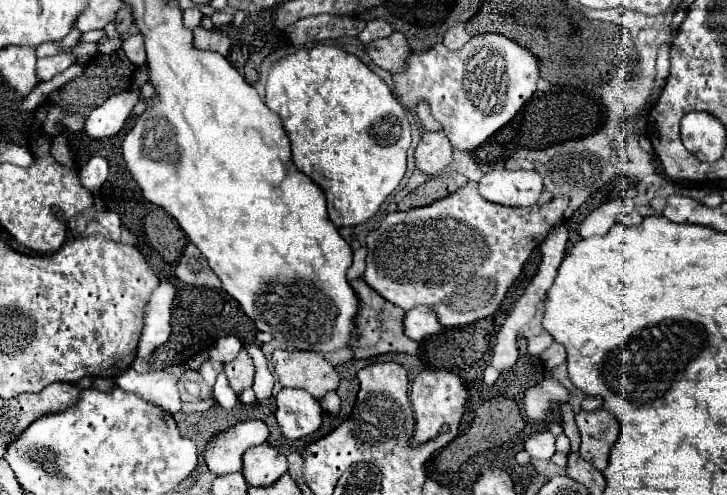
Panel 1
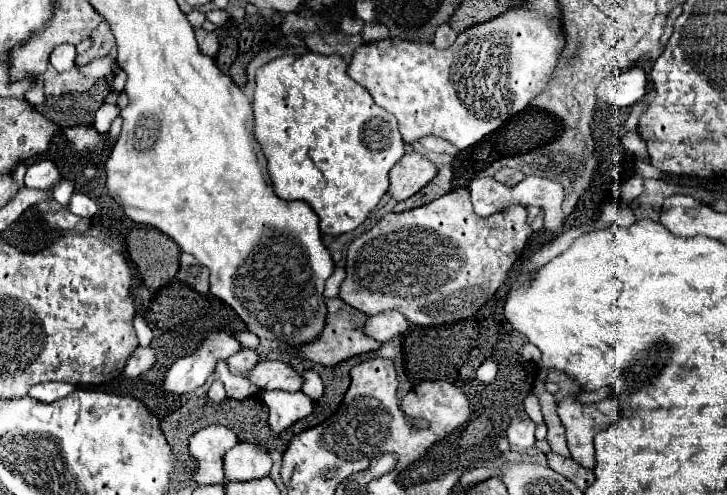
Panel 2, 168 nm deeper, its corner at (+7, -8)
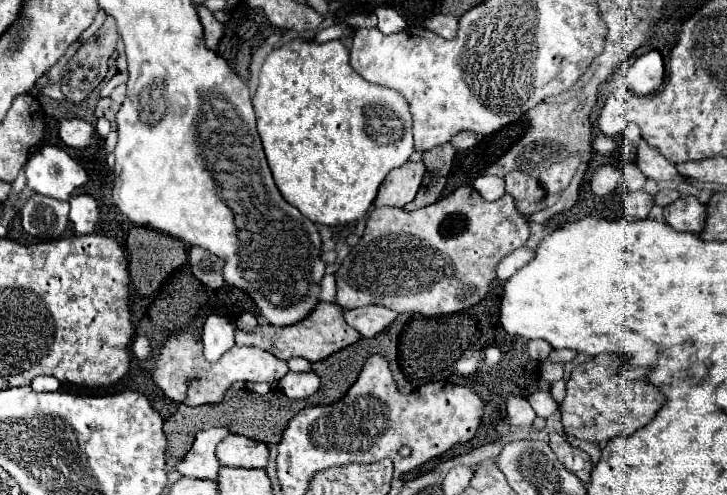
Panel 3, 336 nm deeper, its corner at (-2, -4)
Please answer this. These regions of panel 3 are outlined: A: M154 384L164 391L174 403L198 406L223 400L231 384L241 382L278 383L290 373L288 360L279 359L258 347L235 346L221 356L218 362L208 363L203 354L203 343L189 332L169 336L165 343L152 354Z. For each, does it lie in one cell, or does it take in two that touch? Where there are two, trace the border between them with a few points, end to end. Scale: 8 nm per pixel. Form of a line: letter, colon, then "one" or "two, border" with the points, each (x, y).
A: one

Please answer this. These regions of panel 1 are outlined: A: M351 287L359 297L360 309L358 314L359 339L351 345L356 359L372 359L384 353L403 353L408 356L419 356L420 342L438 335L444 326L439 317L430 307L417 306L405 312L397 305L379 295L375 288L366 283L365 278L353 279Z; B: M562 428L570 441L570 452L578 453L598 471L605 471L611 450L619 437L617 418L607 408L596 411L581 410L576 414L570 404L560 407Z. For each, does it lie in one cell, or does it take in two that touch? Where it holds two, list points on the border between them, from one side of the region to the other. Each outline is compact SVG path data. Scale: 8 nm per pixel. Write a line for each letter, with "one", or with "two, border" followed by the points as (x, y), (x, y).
A: two, border (406, 312), (403, 319), (405, 333), (410, 338), (419, 342)
B: two, border (575, 413), (574, 421), (579, 432), (578, 452)

